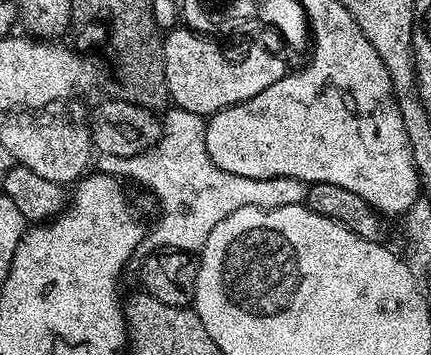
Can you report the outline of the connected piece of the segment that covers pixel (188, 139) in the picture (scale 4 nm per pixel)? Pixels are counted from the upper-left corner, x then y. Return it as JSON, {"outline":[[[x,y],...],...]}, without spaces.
{"outline":[[[170,107],[162,117],[161,139],[150,149],[139,156],[103,155],[95,160],[96,169],[105,175],[120,179],[131,178],[133,181],[151,190],[159,206],[159,216],[155,224],[157,244],[167,248],[178,248],[181,251],[197,252],[208,233],[227,215],[243,206],[257,205],[260,208],[278,209],[279,206],[291,206],[304,203],[306,183],[290,176],[275,176],[267,179],[246,178],[239,174],[230,174],[219,170],[207,154],[205,144],[206,121],[195,115],[193,111]]]}

